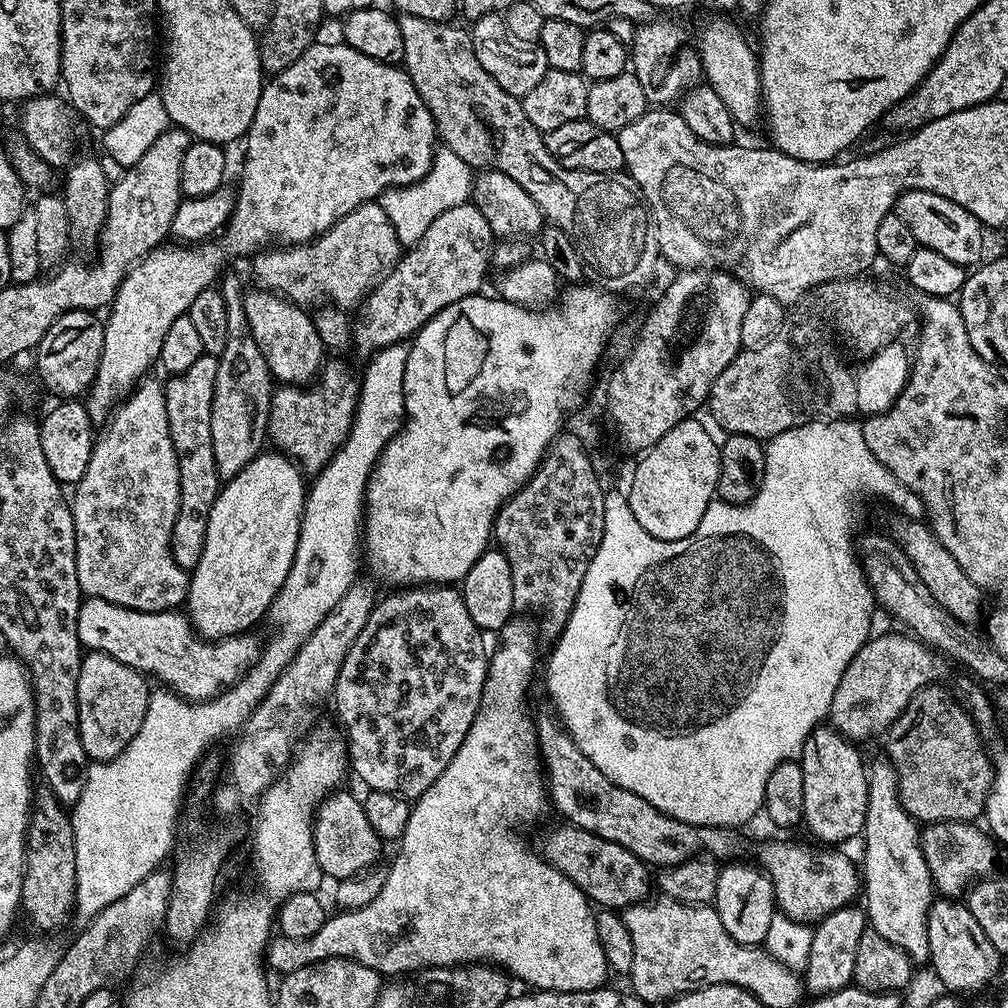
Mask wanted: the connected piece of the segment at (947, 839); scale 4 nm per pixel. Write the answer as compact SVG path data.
M940 820L937 824L927 825L920 834L920 849L924 851L926 866L932 875L935 891L944 898L960 898L981 878L987 878L997 871L995 839L983 827L967 820Z

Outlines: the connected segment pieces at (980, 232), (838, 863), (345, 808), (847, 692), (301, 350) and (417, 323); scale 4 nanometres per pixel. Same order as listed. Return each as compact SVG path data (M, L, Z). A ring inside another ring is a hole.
M914 190L904 192L896 201L894 215L902 218L910 231L914 233L917 245L929 248L938 254L950 258L950 262L958 262L965 266L976 266L985 259L984 235L986 229L970 210L958 206L958 202L950 202L950 198L942 198L942 194Z
M772 840L769 844L764 844L760 848L759 867L767 872L772 889L776 895L776 907L783 915L794 918L798 922L812 926L824 920L830 913L839 908L847 908L857 899L862 888L862 876L852 865L852 860L848 856L843 856L840 850L824 850L828 852L818 852L812 848L806 848L802 844L787 844L784 840Z
M337 790L321 800L312 821L314 854L318 858L318 866L324 871L325 877L333 881L351 880L371 869L368 867L379 858L382 847L380 836L374 826L370 826L370 818L366 818L363 803L344 791Z
M888 632L885 636L873 635L854 654L838 690L827 719L831 727L853 742L868 740L871 736L887 733L892 724L906 710L906 706L924 688L929 687L944 672L945 657L911 635L899 636Z
M259 286L245 291L244 309L246 322L250 322L250 334L266 358L266 366L273 377L284 386L308 386L319 377L326 363L326 347L319 337L311 315L299 304L293 304L279 292L269 292Z
M459 204L446 210L446 214L438 214L438 218L430 222L420 241L411 245L397 260L396 265L389 268L383 279L364 297L355 313L357 316L354 316L354 348L360 352L375 354L386 346L407 341L415 337L429 318L438 315L446 306L467 296L477 295L483 289L480 287L488 276L488 268L493 267L493 247L490 222L482 218L482 210L478 210L475 204Z

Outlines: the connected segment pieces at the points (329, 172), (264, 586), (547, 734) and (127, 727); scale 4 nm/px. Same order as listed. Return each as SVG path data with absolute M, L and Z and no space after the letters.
M317 42L308 47L294 66L286 66L286 70L275 73L265 83L254 110L254 122L248 127L246 143L248 149L244 152L244 173L240 176L236 205L218 239L187 246L172 242L156 248L141 258L118 286L104 320L102 358L92 387L86 393L93 425L103 425L120 401L151 373L148 371L152 364L154 368L160 359L166 330L170 330L174 318L187 313L190 302L202 290L217 283L228 256L251 257L267 249L270 242L280 246L306 244L330 230L350 210L375 201L387 188L418 182L436 157L438 137L434 118L403 67L378 62L343 42Z
M265 450L255 456L233 480L221 487L210 510L202 558L198 558L198 566L191 569L188 582L186 615L199 636L213 642L225 640L228 636L247 633L260 619L263 621L267 617L268 608L282 582L286 582L286 574L290 574L290 562L294 562L305 495L305 473L287 456L275 450Z
M555 715L539 717L536 725L538 741L538 756L546 773L546 787L553 809L561 812L567 823L576 828L586 830L598 838L606 838L606 842L618 842L618 846L626 846L630 854L649 866L663 870L676 864L699 857L705 848L707 855L721 858L727 852L732 852L736 844L732 841L733 833L726 828L702 828L698 824L687 824L673 816L665 816L646 798L638 798L630 790L622 790L578 746L572 741L572 736L560 723Z
M89 651L81 659L78 670L78 730L82 738L82 750L86 750L89 761L112 760L118 754L122 754L130 738L138 734L138 726L142 726L142 718L146 718L146 706L150 695L147 682L149 683L141 673L118 662L118 658L110 658L110 654L105 652Z

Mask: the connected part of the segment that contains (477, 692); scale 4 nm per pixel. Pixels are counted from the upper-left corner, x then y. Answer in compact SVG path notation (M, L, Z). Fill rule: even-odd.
M404 586L399 590L392 590L388 597L377 599L372 608L370 618L366 626L362 626L362 634L354 638L354 646L346 654L346 658L340 667L340 673L336 679L334 689L334 701L336 700L336 712L344 723L343 739L346 741L346 751L351 771L356 771L356 776L365 784L365 789L374 792L389 792L395 796L403 796L405 800L415 801L446 770L446 766L454 758L458 746L468 739L470 726L475 722L476 715L482 702L482 690L488 677L489 649L484 649L485 637L482 629L476 625L474 618L470 618L470 610L466 610L466 602L463 595L452 586Z

